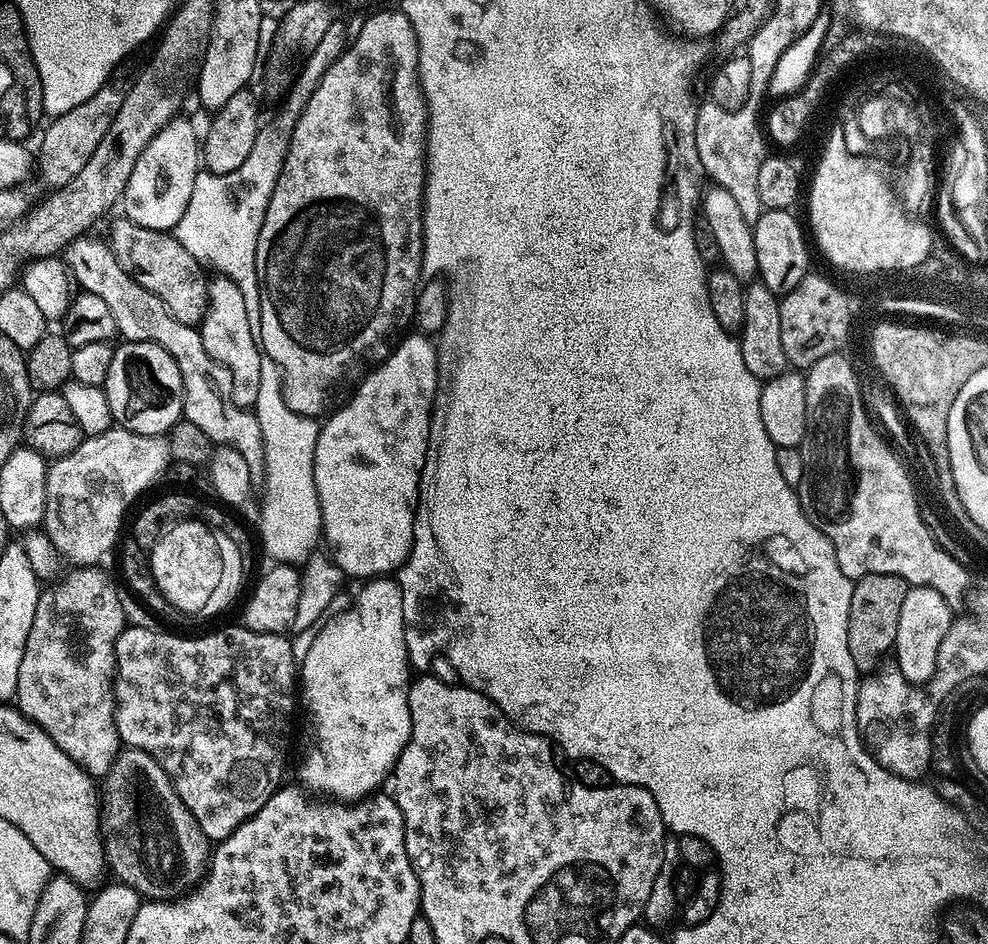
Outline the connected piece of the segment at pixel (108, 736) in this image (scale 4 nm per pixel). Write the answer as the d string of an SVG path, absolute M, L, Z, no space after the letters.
M76 566L65 580L57 579L41 591L34 626L26 638L22 666L18 666L15 707L26 719L37 724L74 763L89 776L107 776L122 750L116 729L116 643L125 630L124 604L116 584L100 566Z

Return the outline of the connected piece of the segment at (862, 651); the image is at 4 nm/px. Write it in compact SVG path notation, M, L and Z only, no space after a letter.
M866 574L853 583L848 641L852 666L857 673L871 673L881 663L879 660L884 654L895 649L898 618L902 615L902 601L905 600L909 587L901 576L894 574Z

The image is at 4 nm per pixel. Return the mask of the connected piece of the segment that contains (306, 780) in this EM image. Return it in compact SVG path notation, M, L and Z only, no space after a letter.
M372 578L368 584L356 596L356 601L349 606L345 612L337 614L333 620L325 619L319 625L316 637L312 640L312 645L302 652L302 663L298 668L298 688L302 693L302 704L308 707L308 716L312 719L312 749L304 756L304 761L300 764L300 780L309 793L321 792L321 797L331 798L336 802L359 802L375 793L376 788L384 779L389 779L390 773L395 769L396 759L402 754L402 750L408 745L408 739L412 733L412 723L410 722L410 702L408 701L408 685L410 683L410 665L408 662L408 651L406 650L406 630L402 614L402 590L399 583L392 578Z

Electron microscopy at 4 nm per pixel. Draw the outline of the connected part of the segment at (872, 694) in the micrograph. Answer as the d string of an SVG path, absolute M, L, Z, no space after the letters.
M881 667L859 681L860 689L856 695L856 721L860 739L873 758L886 770L904 780L919 781L924 771L931 769L932 732L938 720L936 700L924 693L923 687L912 684L895 667Z

